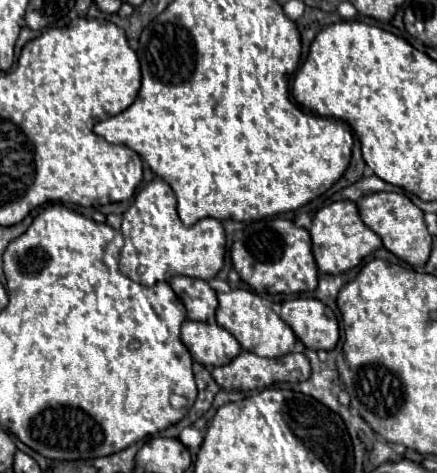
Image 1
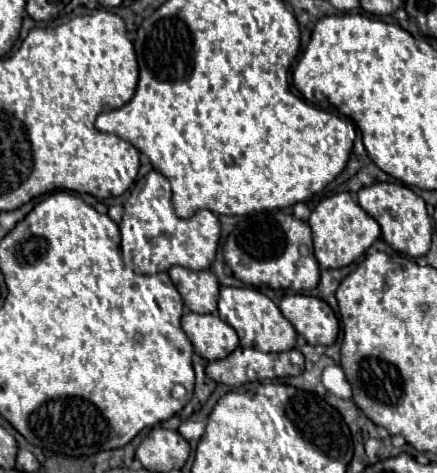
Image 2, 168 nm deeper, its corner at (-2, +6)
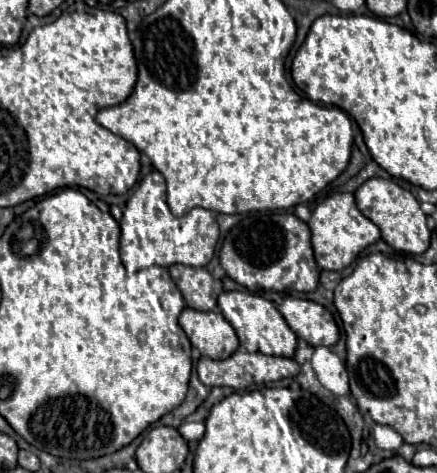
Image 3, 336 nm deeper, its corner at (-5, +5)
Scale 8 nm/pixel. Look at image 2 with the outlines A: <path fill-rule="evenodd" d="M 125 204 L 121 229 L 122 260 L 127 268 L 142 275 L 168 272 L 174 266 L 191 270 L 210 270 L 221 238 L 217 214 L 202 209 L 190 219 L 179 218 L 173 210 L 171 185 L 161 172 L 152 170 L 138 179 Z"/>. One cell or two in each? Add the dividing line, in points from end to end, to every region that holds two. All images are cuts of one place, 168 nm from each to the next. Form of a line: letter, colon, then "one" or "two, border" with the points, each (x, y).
A: one

